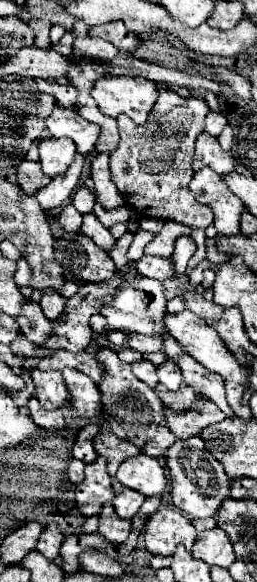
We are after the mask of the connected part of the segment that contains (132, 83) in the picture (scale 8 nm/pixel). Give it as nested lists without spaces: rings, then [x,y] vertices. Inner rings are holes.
[[[101,77],[91,95],[105,115],[117,119],[125,113],[135,123],[143,123],[155,105],[159,91],[155,89],[155,83],[145,77]]]

